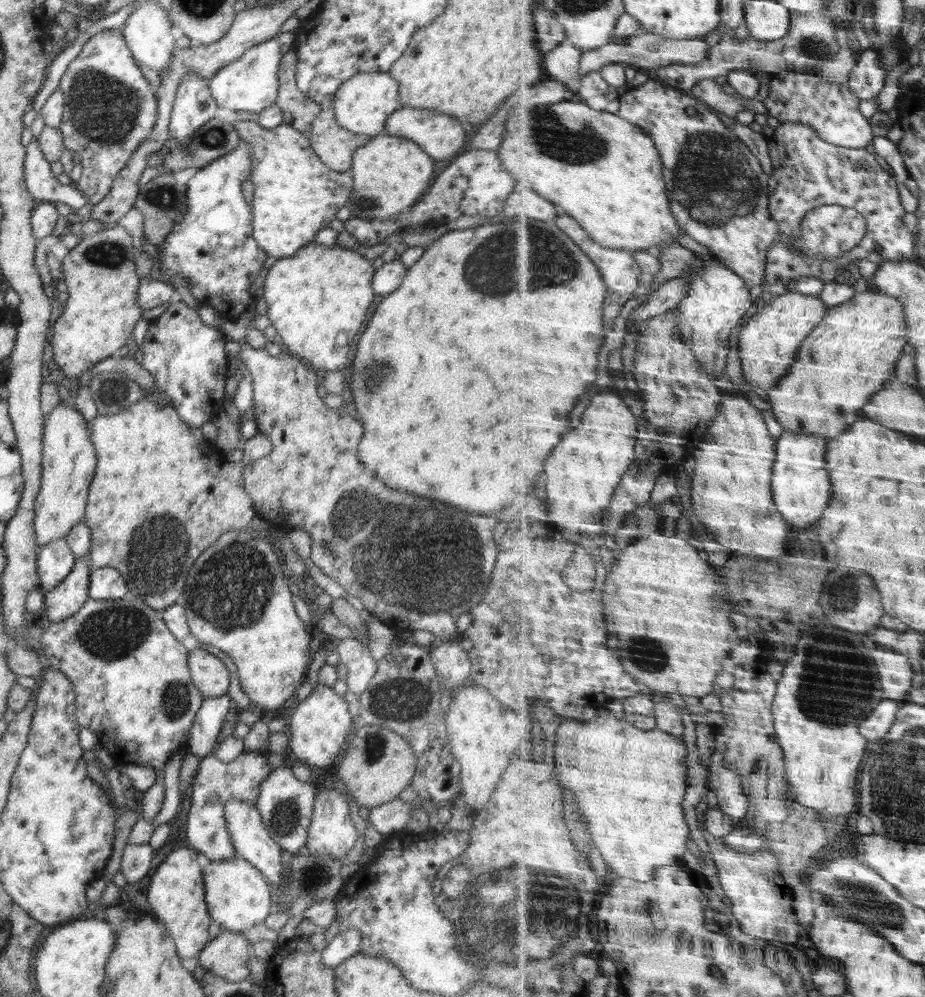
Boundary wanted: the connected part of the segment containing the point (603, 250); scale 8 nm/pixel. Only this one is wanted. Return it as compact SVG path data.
M561 214L557 218L557 225L562 230L571 235L573 239L589 254L591 259L599 266L599 269L603 273L604 282L607 283L609 291L607 294L607 305L605 306L606 318L606 334L609 335L615 329L616 319L620 316L624 304L633 298L640 286L640 277L642 276L642 266L639 265L638 258L635 257L633 251L626 249L608 248L599 242L596 242L595 238L588 234L588 231L580 224L580 221L568 214Z

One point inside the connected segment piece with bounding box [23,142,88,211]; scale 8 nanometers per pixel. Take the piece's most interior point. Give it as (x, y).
(42, 185)

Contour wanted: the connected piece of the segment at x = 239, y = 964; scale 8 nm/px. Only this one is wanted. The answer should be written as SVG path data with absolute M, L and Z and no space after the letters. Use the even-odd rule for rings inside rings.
M224 930L214 941L206 943L206 946L199 952L199 965L215 975L225 978L227 981L251 980L248 959L251 952L251 943L242 933Z

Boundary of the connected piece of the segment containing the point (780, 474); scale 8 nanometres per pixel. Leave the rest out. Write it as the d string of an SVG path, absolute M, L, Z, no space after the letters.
M785 430L778 441L779 457L775 464L774 491L778 509L792 527L799 531L810 529L819 521L830 505L833 496L830 463L827 462L830 438L826 434L812 434L802 430Z

